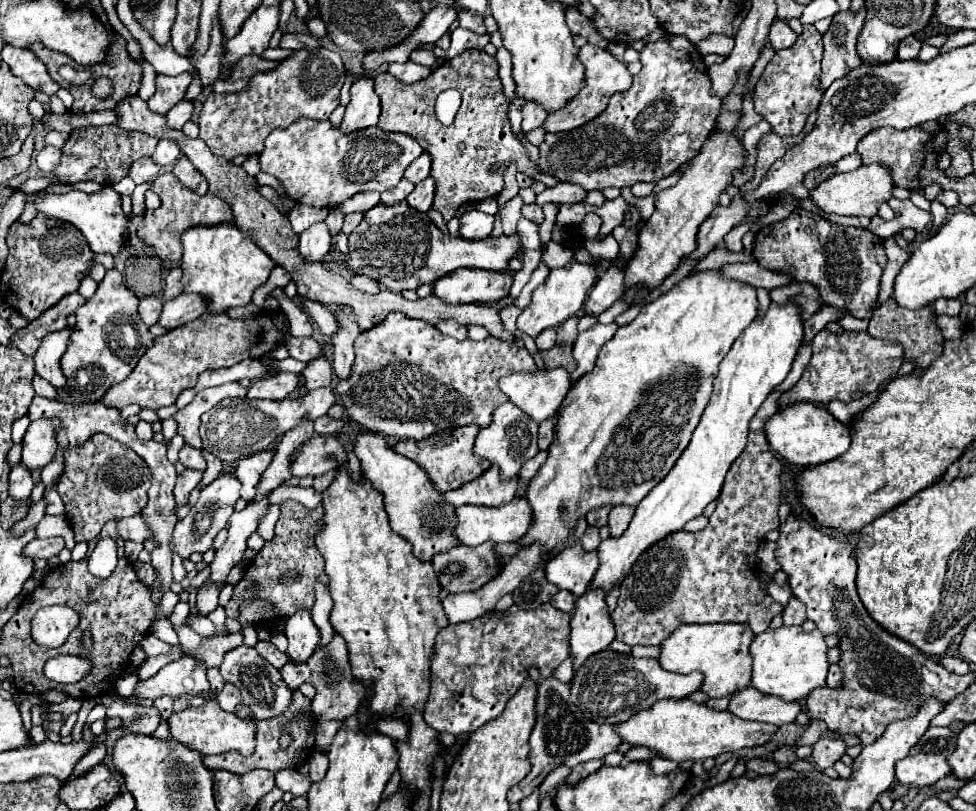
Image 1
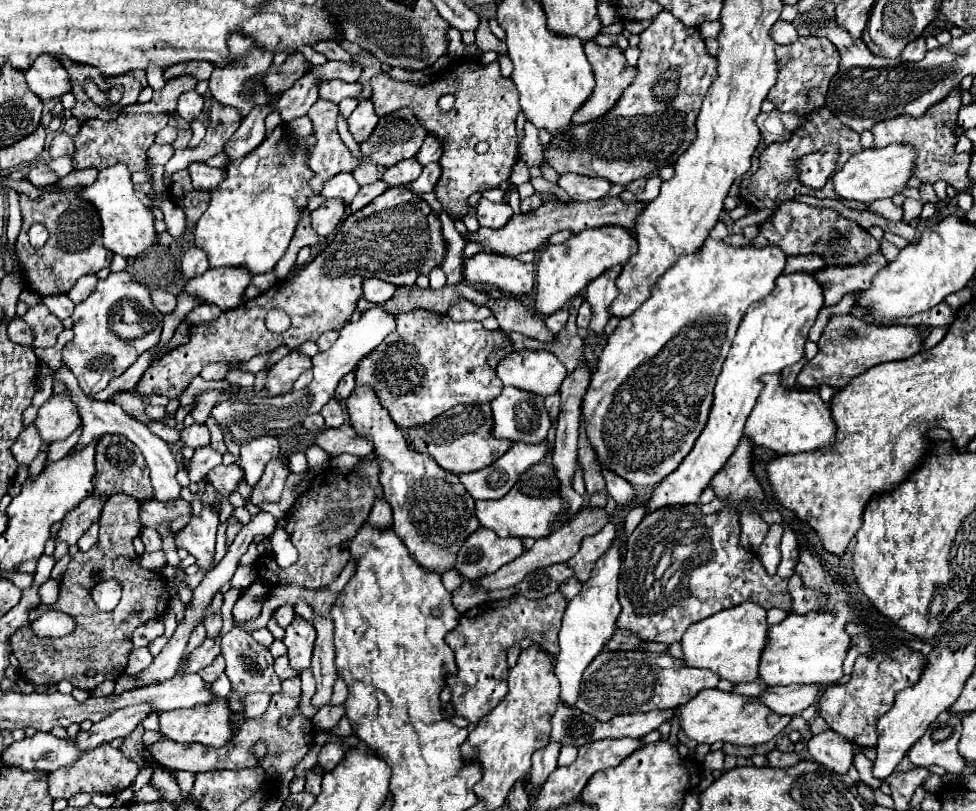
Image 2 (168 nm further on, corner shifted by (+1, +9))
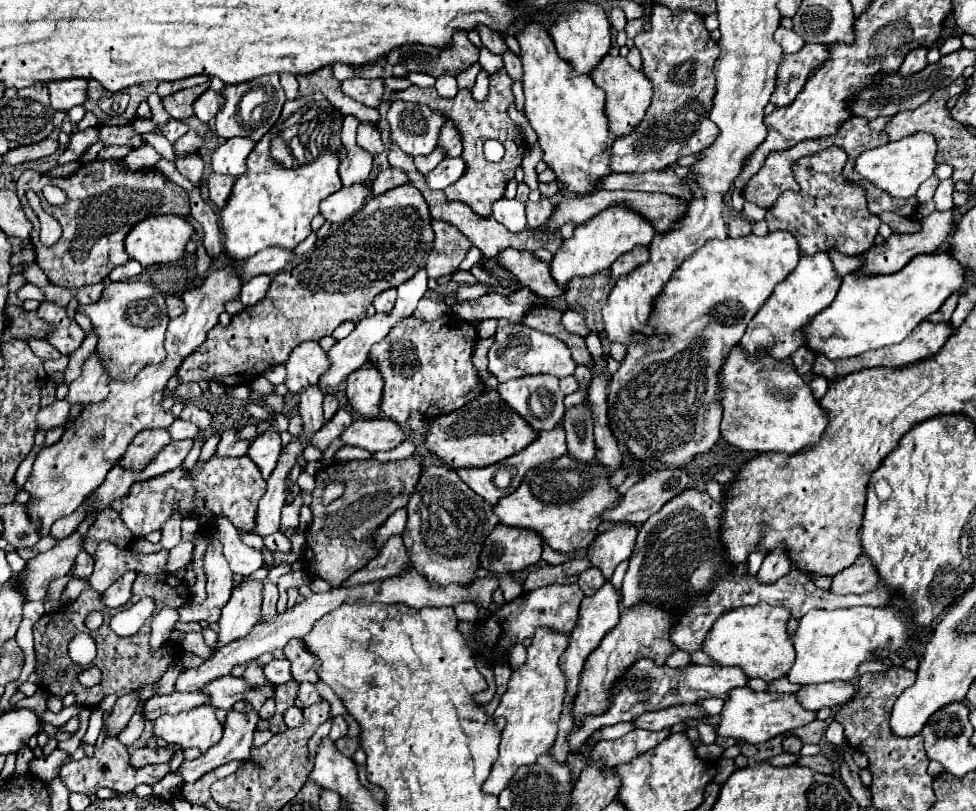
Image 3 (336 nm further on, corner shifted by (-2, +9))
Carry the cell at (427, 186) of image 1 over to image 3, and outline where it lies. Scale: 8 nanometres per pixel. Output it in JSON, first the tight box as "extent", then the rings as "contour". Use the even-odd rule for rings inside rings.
{"extent":[427,157,465,189],"contour":[[[457,157],[457,159],[443,159],[427,177],[427,185],[429,189],[445,189],[451,183],[455,183],[465,171],[465,163]]]}

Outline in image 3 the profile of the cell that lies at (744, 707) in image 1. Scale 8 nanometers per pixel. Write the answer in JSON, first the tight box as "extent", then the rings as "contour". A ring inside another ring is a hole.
{"extent":[795,681,855,711],"contour":[[[831,681],[819,685],[803,685],[795,693],[795,699],[803,709],[817,711],[821,707],[839,707],[853,695],[855,695],[855,685],[851,685],[849,681]]]}

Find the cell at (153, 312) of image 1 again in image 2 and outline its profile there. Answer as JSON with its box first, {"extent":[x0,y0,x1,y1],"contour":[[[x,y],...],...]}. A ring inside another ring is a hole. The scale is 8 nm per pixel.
{"extent":[152,289,176,313],"contour":[[[164,289],[152,291],[152,303],[160,313],[172,313],[176,309],[176,297]]]}

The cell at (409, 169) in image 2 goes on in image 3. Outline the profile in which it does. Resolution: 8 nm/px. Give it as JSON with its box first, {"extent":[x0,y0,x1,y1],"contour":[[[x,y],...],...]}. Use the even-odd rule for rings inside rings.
{"extent":[413,149,443,175],"contour":[[[435,149],[433,153],[429,153],[429,155],[423,155],[423,157],[415,157],[413,161],[415,161],[415,167],[417,167],[417,171],[421,173],[421,175],[427,175],[431,169],[435,169],[437,165],[439,165],[439,161],[443,161],[443,151],[441,149]]]}

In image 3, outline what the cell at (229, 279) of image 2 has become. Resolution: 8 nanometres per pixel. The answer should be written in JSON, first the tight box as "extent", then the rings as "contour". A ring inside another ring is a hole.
{"extent":[239,249,291,285],"contour":[[[285,249],[259,251],[257,255],[253,255],[241,263],[241,267],[239,267],[241,285],[247,283],[249,279],[253,279],[255,275],[271,275],[271,273],[285,269],[289,265],[289,259],[291,259],[291,253],[287,253]]]}

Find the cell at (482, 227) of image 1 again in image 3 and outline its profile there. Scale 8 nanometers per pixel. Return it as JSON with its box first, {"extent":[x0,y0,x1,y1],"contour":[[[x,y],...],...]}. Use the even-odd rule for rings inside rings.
{"extent":[493,199,527,231],"contour":[[[499,199],[493,203],[493,219],[497,219],[501,225],[505,225],[511,231],[523,231],[527,229],[525,221],[525,205],[517,199]]]}

